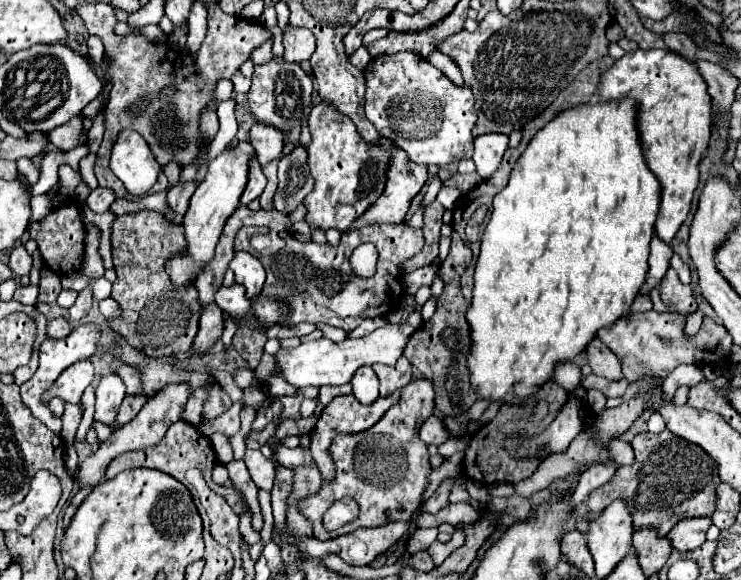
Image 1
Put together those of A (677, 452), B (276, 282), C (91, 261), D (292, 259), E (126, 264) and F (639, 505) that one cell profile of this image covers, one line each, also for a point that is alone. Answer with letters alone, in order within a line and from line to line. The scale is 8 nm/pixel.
A F
B D
C
E

